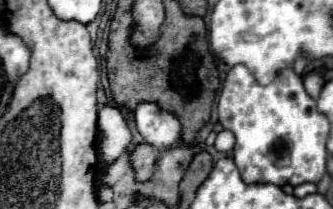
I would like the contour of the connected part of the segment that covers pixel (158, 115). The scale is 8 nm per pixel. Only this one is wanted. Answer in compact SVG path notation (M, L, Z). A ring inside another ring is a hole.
M141 103L135 111L135 123L147 143L151 143L161 153L171 149L181 137L179 119L155 103Z

